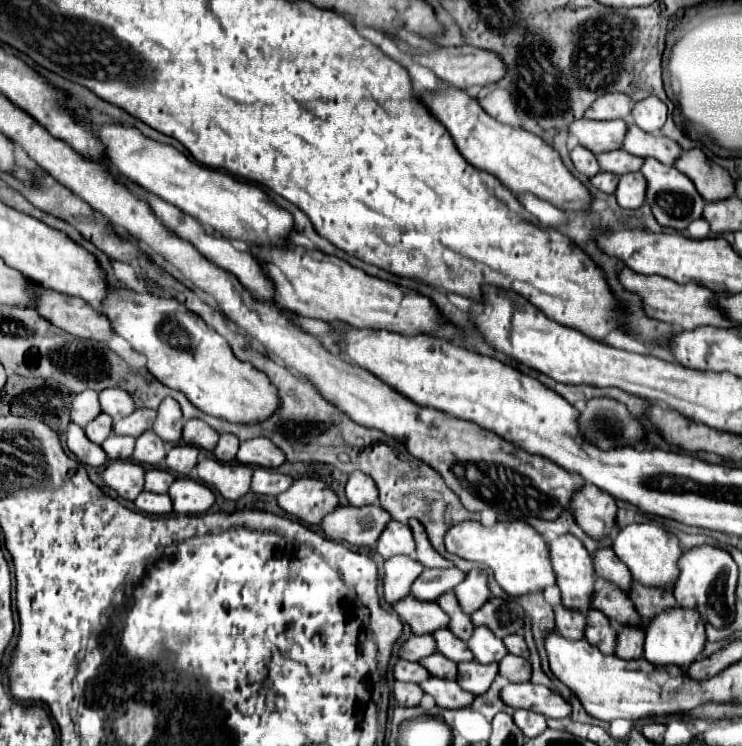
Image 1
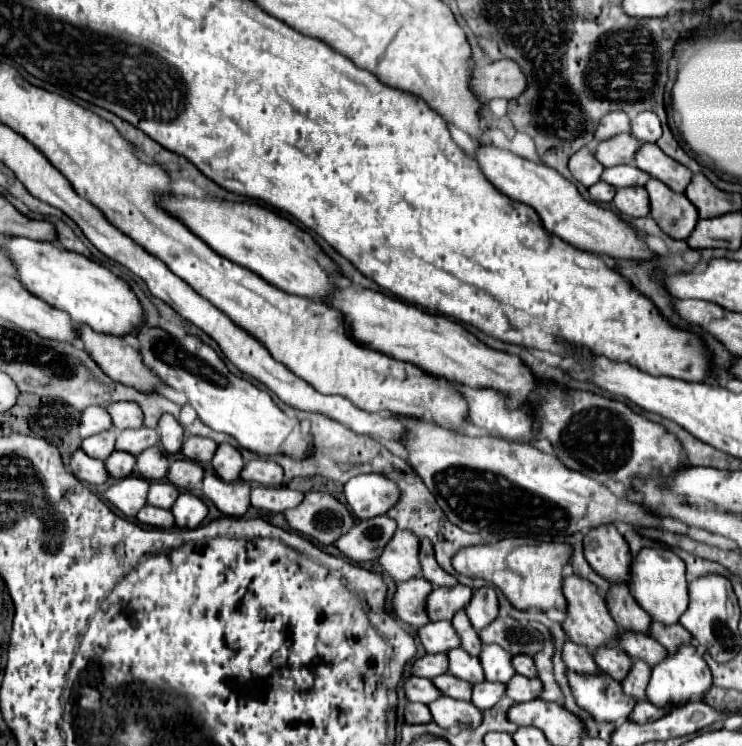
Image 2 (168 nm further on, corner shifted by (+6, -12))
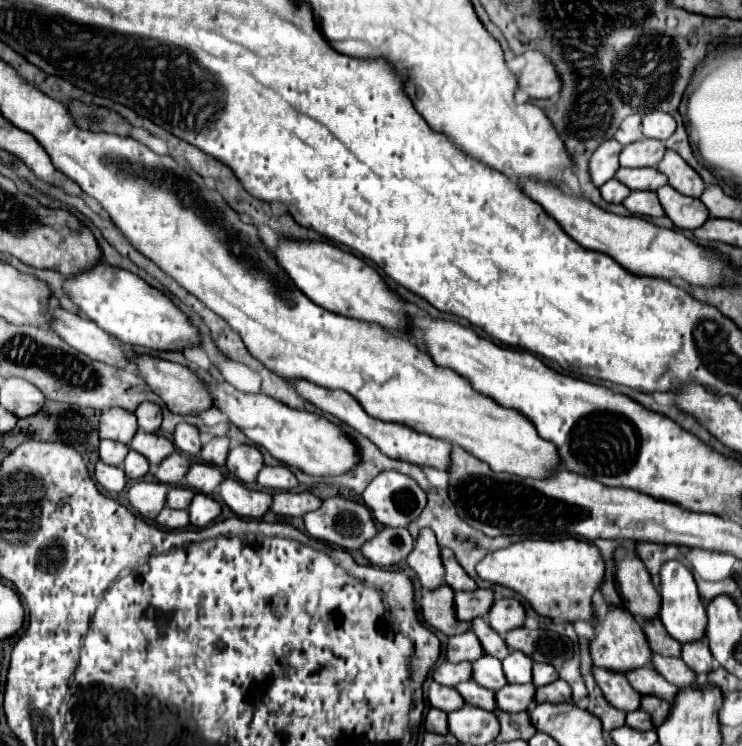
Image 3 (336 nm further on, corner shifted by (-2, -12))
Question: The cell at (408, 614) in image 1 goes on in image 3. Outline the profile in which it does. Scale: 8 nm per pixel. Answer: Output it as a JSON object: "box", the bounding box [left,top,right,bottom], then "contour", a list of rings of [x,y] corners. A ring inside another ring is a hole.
{"box":[446,630,484,662],"contour":[[[466,630],[462,634],[454,634],[448,638],[448,644],[446,644],[446,658],[450,662],[472,662],[476,658],[480,658],[484,652],[482,652],[482,646],[478,642],[478,638],[474,636],[472,630]]]}

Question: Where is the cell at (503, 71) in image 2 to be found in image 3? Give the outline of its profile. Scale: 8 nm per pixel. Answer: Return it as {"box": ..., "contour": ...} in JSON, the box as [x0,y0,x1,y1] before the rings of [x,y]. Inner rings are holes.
{"box":[516,50,560,98],"contour":[[[536,50],[524,54],[526,66],[516,74],[518,90],[526,92],[530,98],[552,98],[560,90],[560,78],[550,64],[550,60]]]}

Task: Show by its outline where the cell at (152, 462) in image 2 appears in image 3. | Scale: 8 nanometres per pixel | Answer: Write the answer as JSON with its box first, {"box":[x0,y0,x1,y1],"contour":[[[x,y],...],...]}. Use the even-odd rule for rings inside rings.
{"box":[152,452,192,486],"contour":[[[172,452],[172,454],[166,456],[166,460],[162,460],[162,462],[158,464],[158,468],[154,468],[152,472],[154,472],[154,476],[156,476],[158,482],[176,486],[176,484],[182,482],[182,478],[184,478],[184,474],[188,472],[190,464],[192,464],[192,460],[190,460],[188,456],[184,456],[184,454],[180,454],[180,452]]]}

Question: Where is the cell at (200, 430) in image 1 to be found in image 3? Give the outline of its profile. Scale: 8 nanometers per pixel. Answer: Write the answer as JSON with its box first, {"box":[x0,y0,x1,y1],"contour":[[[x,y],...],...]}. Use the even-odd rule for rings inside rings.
{"box":[200,438,230,466],"contour":[[[212,438],[208,444],[202,446],[200,458],[204,462],[208,462],[208,464],[224,466],[226,456],[228,456],[228,450],[230,450],[230,440],[228,438]]]}

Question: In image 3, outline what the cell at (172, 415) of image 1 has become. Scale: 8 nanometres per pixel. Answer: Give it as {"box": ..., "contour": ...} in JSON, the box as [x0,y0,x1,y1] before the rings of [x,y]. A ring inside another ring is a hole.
{"box":[174,424,200,456],"contour":[[[178,424],[174,430],[174,446],[188,454],[188,456],[196,456],[200,452],[200,438],[198,438],[198,428],[190,426],[190,424]]]}

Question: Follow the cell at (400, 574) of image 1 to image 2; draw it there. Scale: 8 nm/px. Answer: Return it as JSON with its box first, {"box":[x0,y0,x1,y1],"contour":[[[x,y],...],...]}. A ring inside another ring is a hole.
{"box":[392,578,434,628],"contour":[[[424,578],[400,582],[396,596],[394,596],[394,602],[392,602],[394,614],[402,622],[406,622],[414,628],[428,624],[430,620],[426,616],[426,598],[430,596],[432,590],[434,590],[434,586]]]}

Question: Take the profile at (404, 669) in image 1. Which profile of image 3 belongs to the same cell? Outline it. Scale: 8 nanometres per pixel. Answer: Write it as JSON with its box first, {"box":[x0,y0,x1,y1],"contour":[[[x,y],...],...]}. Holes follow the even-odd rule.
{"box":[428,682,464,712],"contour":[[[432,682],[430,688],[428,688],[428,702],[434,706],[434,708],[440,708],[444,712],[452,712],[452,710],[458,710],[464,700],[462,696],[454,690],[454,688],[448,688],[448,686],[442,686],[438,682]]]}

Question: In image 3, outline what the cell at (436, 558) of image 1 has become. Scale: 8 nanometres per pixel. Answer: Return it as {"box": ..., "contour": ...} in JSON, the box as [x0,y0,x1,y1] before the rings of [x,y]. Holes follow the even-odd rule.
{"box":[440,548,476,590],"contour":[[[442,548],[440,550],[442,554],[442,564],[444,564],[444,570],[446,570],[446,576],[444,576],[444,582],[452,588],[452,590],[476,590],[476,582],[466,574],[462,572],[462,568],[458,568],[458,562],[454,558],[454,552],[450,548]]]}

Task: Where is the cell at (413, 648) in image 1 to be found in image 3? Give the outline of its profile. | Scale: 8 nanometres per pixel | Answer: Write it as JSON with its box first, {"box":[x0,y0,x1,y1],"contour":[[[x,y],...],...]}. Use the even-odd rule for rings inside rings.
{"box":[432,662,472,686],"contour":[[[442,662],[440,666],[434,668],[432,678],[444,686],[456,686],[456,684],[472,678],[472,668],[470,668],[470,662],[462,662],[462,664]]]}

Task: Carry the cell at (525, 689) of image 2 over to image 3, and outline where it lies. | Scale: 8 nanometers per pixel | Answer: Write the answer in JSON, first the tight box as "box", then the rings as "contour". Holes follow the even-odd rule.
{"box":[536,680,570,702],"contour":[[[554,680],[546,686],[536,686],[536,702],[570,702],[570,686],[564,680]]]}

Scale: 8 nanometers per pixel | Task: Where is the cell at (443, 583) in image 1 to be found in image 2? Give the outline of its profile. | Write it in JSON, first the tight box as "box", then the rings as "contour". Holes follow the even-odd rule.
{"box":[426,586,474,622],"contour":[[[454,586],[454,588],[434,588],[434,592],[428,598],[426,612],[432,622],[438,620],[452,620],[458,610],[462,610],[472,600],[474,590],[468,586]]]}

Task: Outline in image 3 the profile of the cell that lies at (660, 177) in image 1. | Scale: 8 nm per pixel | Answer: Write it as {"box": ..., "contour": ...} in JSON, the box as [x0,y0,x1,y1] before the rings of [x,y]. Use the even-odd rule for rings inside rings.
{"box":[656,186,708,230],"contour":[[[662,186],[656,190],[660,204],[666,212],[666,216],[674,222],[680,230],[696,230],[708,220],[708,210],[698,198],[684,196],[676,192],[672,186]]]}

